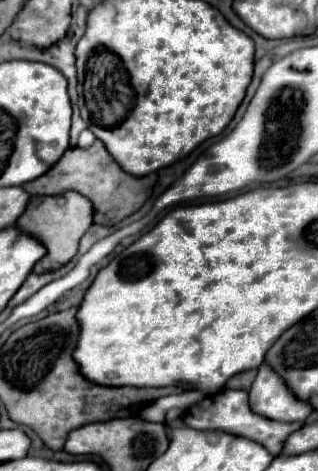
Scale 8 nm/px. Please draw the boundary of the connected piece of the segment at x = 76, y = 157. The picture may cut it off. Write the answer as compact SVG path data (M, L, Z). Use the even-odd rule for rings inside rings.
M96 140L90 148L68 148L54 168L50 168L46 174L42 174L40 178L32 182L26 182L24 190L30 192L32 196L34 194L54 196L54 194L62 194L64 190L78 190L80 194L92 200L94 210L96 210L94 222L104 224L104 226L114 226L116 222L122 222L126 216L142 208L142 204L148 200L152 192L152 186L156 184L156 178L158 174L138 178L138 176L124 172L116 164L116 160L108 154L106 146L100 140Z

